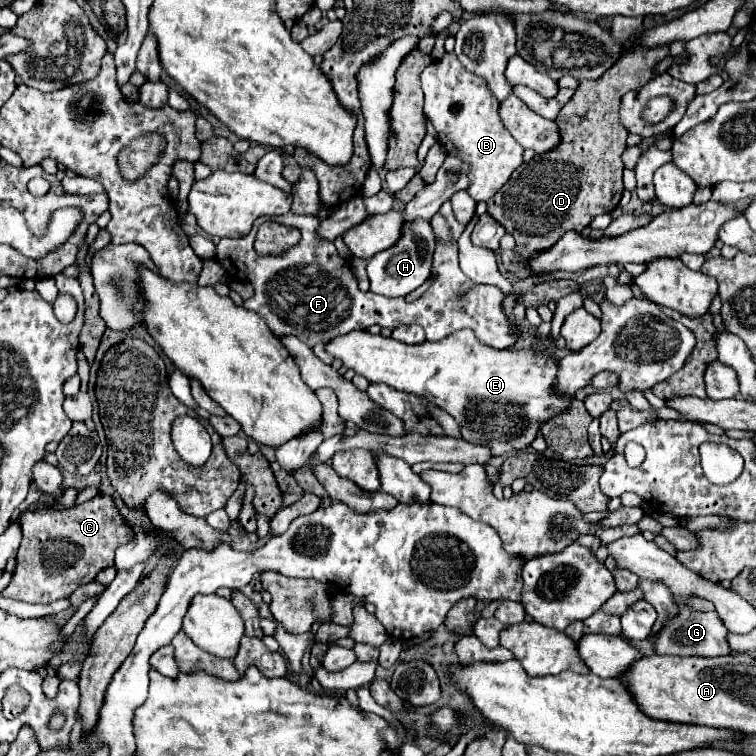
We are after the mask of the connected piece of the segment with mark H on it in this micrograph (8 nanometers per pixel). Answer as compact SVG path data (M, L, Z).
M418 220L418 224L404 224L402 240L378 256L372 256L368 260L368 278L370 278L370 290L388 298L408 296L412 290L422 286L426 278L430 276L430 264L434 254L434 232L432 226L426 220Z

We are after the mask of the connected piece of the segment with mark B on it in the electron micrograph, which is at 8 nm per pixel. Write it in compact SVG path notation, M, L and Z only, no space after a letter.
M446 52L422 72L422 90L426 96L424 114L438 132L438 142L448 154L472 164L468 194L476 202L488 202L522 164L524 148L518 146L498 116L498 102L478 76L466 72L454 52Z

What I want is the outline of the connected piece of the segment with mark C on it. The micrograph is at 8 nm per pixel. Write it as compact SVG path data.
M94 496L70 510L40 508L20 514L22 544L16 556L16 568L10 584L4 588L4 598L14 598L30 604L48 604L58 598L68 598L78 586L96 578L96 574L114 564L114 550L128 544L132 530L124 524L110 496Z

